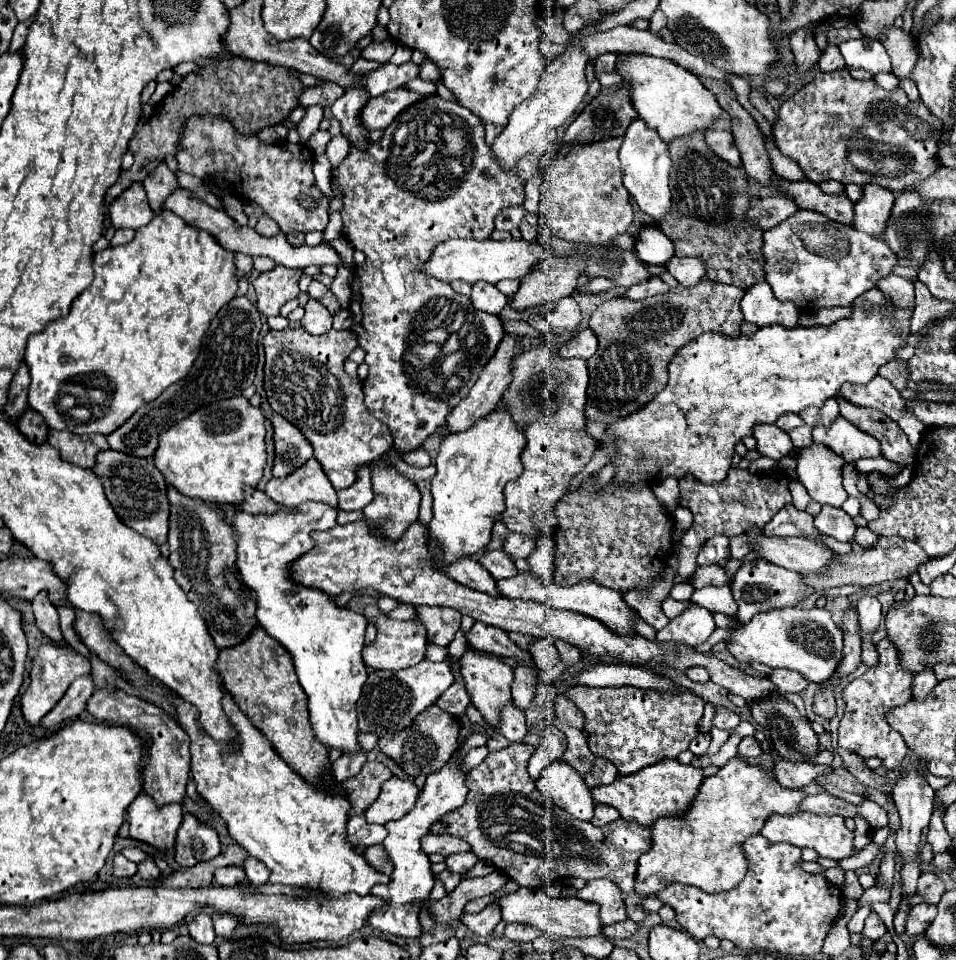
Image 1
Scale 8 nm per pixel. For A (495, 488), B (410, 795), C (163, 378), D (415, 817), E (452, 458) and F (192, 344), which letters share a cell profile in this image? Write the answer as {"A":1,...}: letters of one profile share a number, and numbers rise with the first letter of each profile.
{"A":1,"B":2,"C":3,"D":4,"E":1,"F":3}

